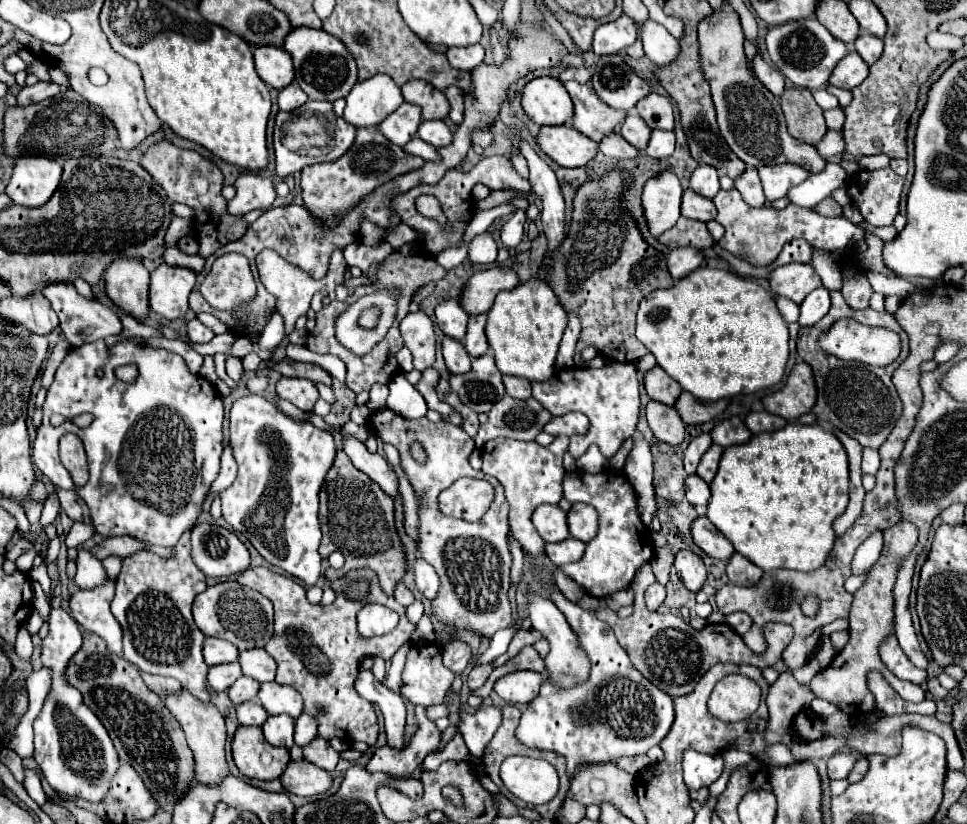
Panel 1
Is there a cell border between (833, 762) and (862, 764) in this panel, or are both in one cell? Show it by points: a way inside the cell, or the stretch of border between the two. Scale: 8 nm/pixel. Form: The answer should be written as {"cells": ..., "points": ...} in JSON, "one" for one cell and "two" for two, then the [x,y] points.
{"cells":"two","points":[[847,779],[847,776],[850,774],[850,771],[854,766],[854,763],[857,761],[857,755]]}

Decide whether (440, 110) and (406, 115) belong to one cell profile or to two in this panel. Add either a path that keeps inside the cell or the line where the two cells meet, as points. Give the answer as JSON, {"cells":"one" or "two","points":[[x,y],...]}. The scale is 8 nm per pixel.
{"cells":"two","points":[[405,102],[410,102],[414,105],[419,105],[421,107],[423,120]]}

